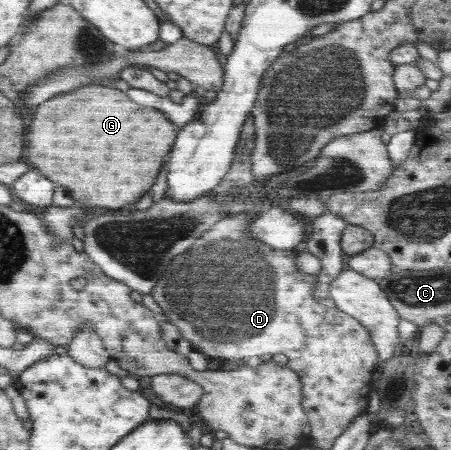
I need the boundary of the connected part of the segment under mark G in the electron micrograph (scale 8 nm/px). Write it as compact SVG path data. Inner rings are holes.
M95 84L44 101L33 113L35 117L32 116L27 121L29 128L27 145L24 149L25 161L31 167L37 167L41 175L51 179L53 183L67 187L71 191L71 197L91 207L103 205L119 209L127 203L135 203L141 195L145 195L155 183L163 159L170 153L178 134L178 129L161 111L141 107L129 101L129 97L123 91Z

